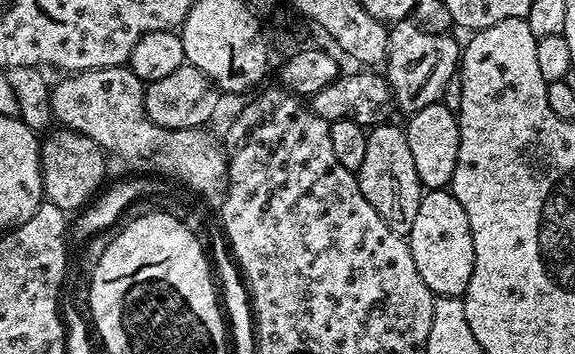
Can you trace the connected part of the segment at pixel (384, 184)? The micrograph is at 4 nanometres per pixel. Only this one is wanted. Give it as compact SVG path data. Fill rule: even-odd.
M393 123L374 125L368 129L366 156L358 174L360 190L366 195L366 203L382 215L382 223L390 231L406 235L414 227L414 218L418 216L418 203L422 196L422 186L418 179L418 170L410 156L410 143L407 132Z

